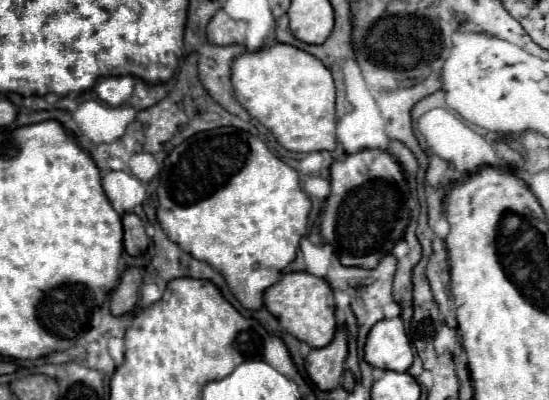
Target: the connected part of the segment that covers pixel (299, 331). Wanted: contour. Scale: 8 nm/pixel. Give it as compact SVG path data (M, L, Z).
M289 272L277 284L265 290L265 308L279 320L279 324L297 340L311 344L311 348L323 348L335 336L335 302L333 290L323 280L309 272Z

